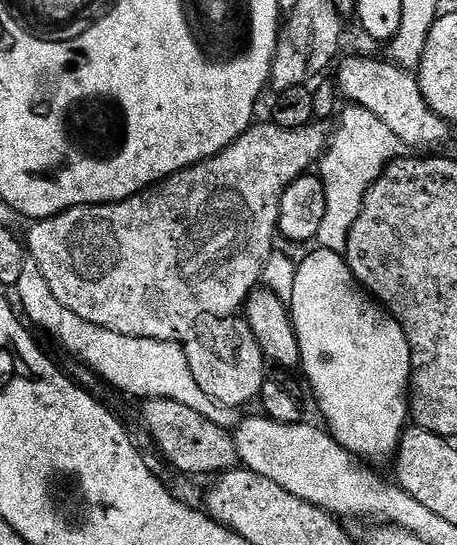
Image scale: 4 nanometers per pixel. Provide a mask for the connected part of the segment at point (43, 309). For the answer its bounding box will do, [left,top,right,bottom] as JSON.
[24,291,215,417]

